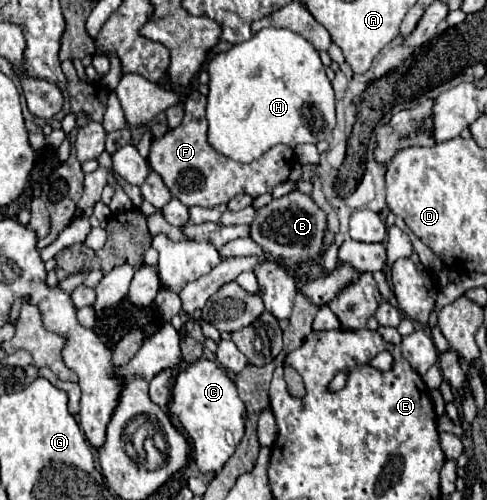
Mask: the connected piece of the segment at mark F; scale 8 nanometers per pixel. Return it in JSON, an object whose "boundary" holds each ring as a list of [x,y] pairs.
{"boundary":[[[191,92],[185,102],[185,118],[179,128],[167,132],[163,138],[151,144],[149,164],[163,178],[165,186],[179,198],[185,206],[201,206],[215,208],[219,204],[227,204],[237,194],[249,194],[257,198],[261,194],[273,192],[273,188],[285,180],[289,180],[289,172],[295,164],[293,148],[279,144],[261,154],[257,160],[249,164],[235,162],[219,152],[215,152],[207,142],[207,118],[205,118],[207,98],[201,92]]]}

